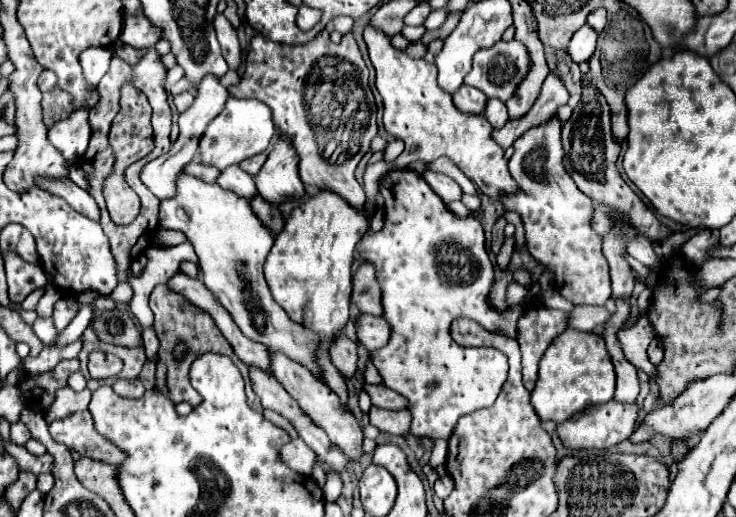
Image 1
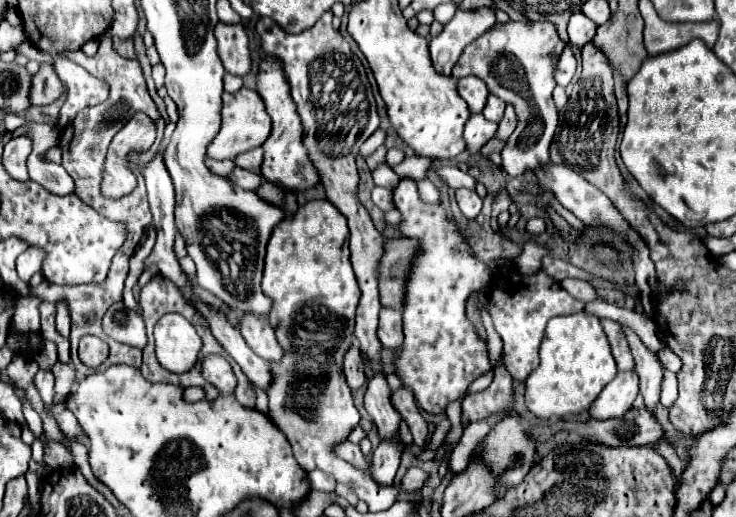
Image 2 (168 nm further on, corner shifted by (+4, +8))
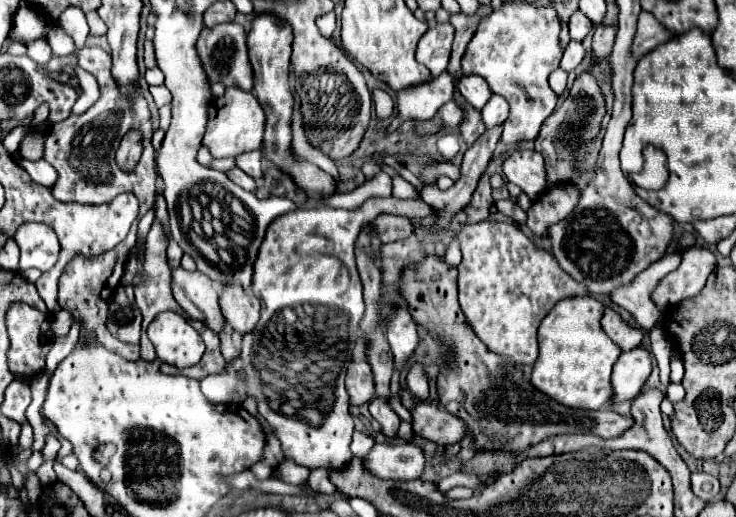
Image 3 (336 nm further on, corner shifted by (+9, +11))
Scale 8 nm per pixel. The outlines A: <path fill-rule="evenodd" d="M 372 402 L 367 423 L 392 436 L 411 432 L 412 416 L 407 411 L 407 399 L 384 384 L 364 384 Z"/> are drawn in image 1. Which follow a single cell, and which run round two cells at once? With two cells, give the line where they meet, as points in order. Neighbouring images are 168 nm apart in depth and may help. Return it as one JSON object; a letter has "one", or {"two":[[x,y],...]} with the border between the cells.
{"A":{"two":[[372,406],[388,409],[406,408]]}}

